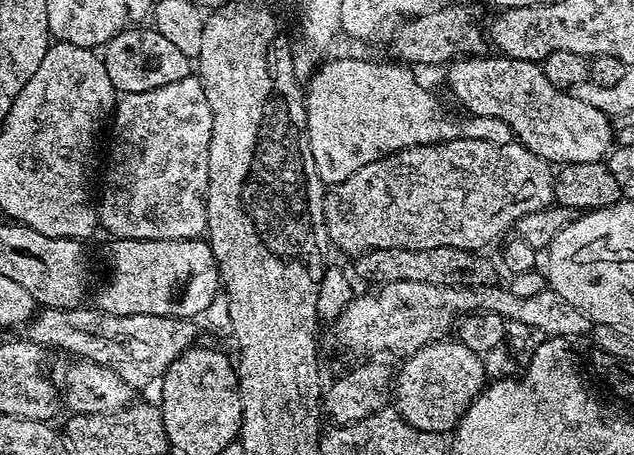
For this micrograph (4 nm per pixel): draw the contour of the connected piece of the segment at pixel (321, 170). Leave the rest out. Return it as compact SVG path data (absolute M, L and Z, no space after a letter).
M338 58L335 62L326 62L310 78L310 83L304 86L304 101L306 103L306 135L308 144L311 145L312 160L315 162L316 175L320 178L326 188L340 184L352 176L352 172L360 172L368 164L372 164L381 158L387 158L389 154L394 154L397 150L407 150L413 146L435 146L437 142L451 142L453 138L486 138L492 144L508 144L515 141L512 128L504 124L504 120L495 118L476 118L473 116L462 116L466 118L454 119L452 115L445 114L442 106L418 83L418 78L413 74L415 71L409 65L399 64L397 61L390 62L369 62L366 58Z

